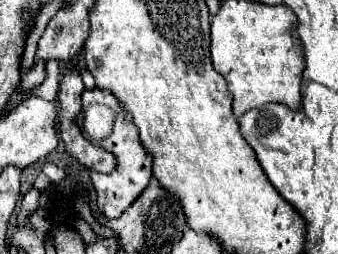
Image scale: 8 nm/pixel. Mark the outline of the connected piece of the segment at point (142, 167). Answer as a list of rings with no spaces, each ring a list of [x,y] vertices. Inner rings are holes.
[[[90,89],[82,93],[82,107],[88,107],[90,103],[102,103],[106,107],[110,107],[112,111],[116,111],[116,123],[112,129],[112,135],[106,137],[98,144],[106,150],[112,152],[114,157],[118,159],[116,169],[110,175],[102,175],[102,173],[90,173],[94,188],[97,191],[97,203],[100,211],[108,217],[108,219],[116,219],[122,215],[122,211],[140,195],[140,191],[144,191],[144,187],[148,187],[148,181],[152,177],[152,159],[150,155],[144,151],[144,147],[138,141],[138,131],[136,127],[130,123],[128,115],[124,115],[120,111],[118,99],[104,89]]]

